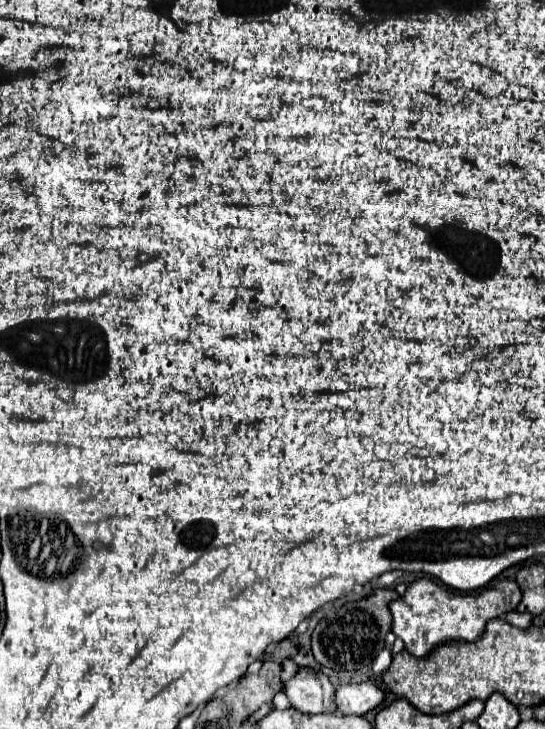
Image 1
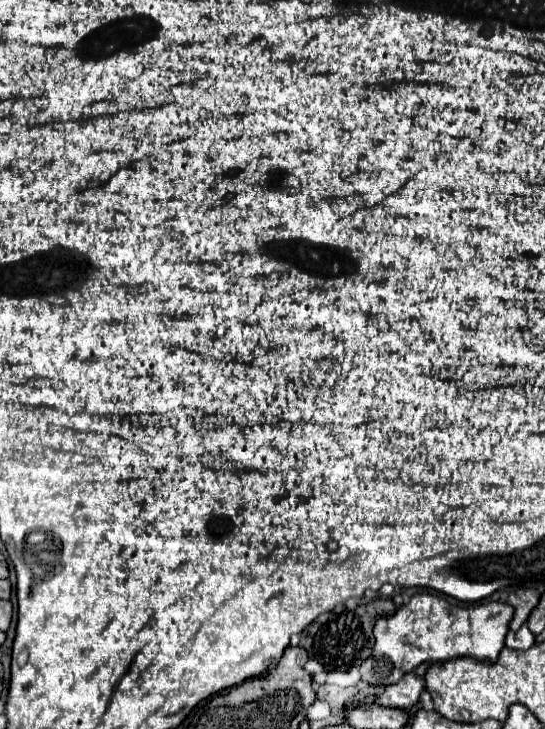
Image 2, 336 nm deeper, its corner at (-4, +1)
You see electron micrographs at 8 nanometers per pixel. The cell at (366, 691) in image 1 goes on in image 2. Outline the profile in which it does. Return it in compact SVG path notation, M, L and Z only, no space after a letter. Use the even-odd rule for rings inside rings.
M406 673L398 683L388 685L384 693L378 697L378 705L394 707L394 709L410 709L424 691L424 681L416 677L416 673Z

